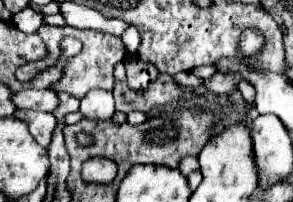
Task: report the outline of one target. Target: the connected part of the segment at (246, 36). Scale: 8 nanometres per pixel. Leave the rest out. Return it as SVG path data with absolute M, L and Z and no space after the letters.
M245 29L239 41L239 51L243 56L255 55L265 43L263 35L257 35L253 29Z

